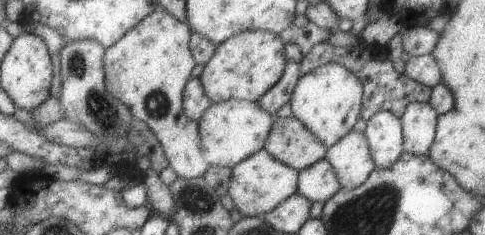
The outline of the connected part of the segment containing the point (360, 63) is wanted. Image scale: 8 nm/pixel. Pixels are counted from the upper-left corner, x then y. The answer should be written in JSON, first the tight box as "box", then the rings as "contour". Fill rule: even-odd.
{"box":[299,40,431,120],"contour":[[[326,40],[318,42],[312,45],[306,55],[301,58],[299,63],[300,75],[304,75],[307,71],[312,71],[315,67],[332,62],[344,66],[360,80],[363,87],[363,98],[359,115],[362,119],[367,120],[373,113],[380,110],[391,111],[396,117],[400,117],[409,103],[426,103],[429,101],[431,87],[416,83],[406,74],[396,72],[392,67],[386,45],[367,44],[364,41],[359,41],[353,46],[339,47],[330,44]]]}

